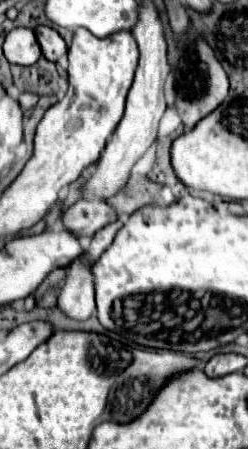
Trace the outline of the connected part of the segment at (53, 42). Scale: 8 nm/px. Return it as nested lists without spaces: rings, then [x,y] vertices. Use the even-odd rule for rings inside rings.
[[[39,26],[39,28],[35,30],[35,34],[37,34],[37,40],[39,40],[39,44],[41,44],[41,52],[43,52],[43,56],[45,56],[47,60],[59,62],[59,56],[61,56],[61,54],[67,54],[67,44],[65,44],[65,40],[57,34],[57,30],[47,28],[47,26]]]

